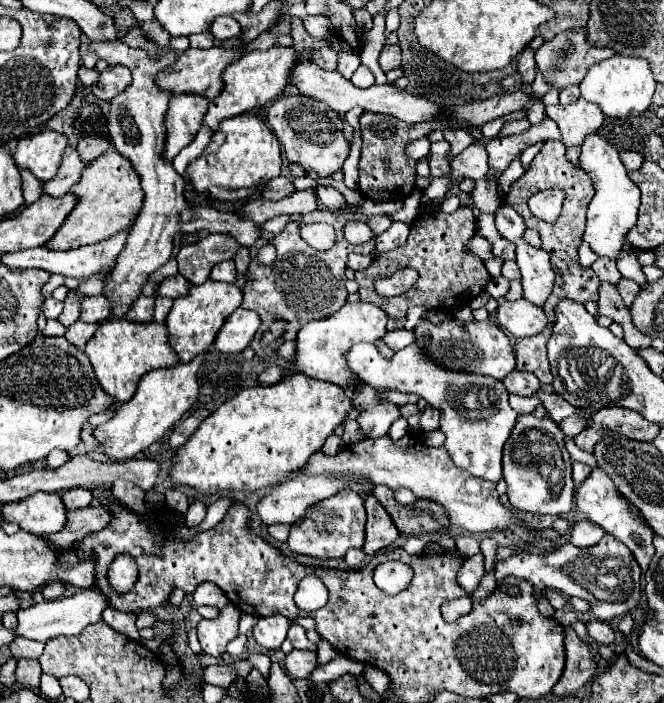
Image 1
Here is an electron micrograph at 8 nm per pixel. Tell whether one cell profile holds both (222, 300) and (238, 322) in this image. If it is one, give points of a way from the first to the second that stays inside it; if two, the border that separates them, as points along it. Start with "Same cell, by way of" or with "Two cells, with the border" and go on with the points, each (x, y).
Two cells, with the border (213, 347), (216, 336), (224, 322), (241, 307)

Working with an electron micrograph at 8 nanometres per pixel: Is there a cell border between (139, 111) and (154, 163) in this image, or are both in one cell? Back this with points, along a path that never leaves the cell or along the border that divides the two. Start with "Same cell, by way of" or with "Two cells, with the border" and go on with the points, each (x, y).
Same cell, by way of (151, 138)

